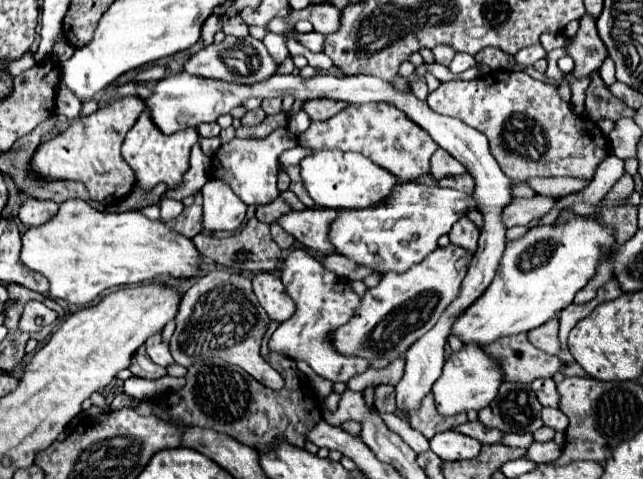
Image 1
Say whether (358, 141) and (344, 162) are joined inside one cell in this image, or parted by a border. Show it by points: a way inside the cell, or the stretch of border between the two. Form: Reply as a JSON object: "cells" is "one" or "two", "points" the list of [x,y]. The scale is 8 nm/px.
{"cells":"two","points":[[313,150],[341,149],[342,151],[361,153],[382,169],[392,173],[397,180]]}

